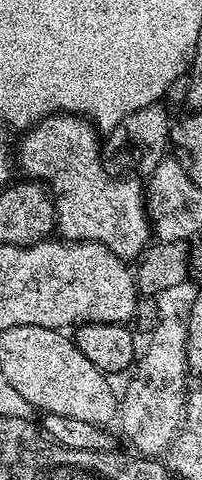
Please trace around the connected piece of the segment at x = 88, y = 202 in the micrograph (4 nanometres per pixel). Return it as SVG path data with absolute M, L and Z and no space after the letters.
M55 114L39 120L25 133L16 148L16 164L22 167L23 177L46 185L54 198L54 222L61 239L94 240L108 246L121 260L134 262L146 251L152 240L150 218L146 214L146 197L143 185L134 180L121 180L106 169L102 161L102 148L98 145L99 133L89 120L77 114Z

